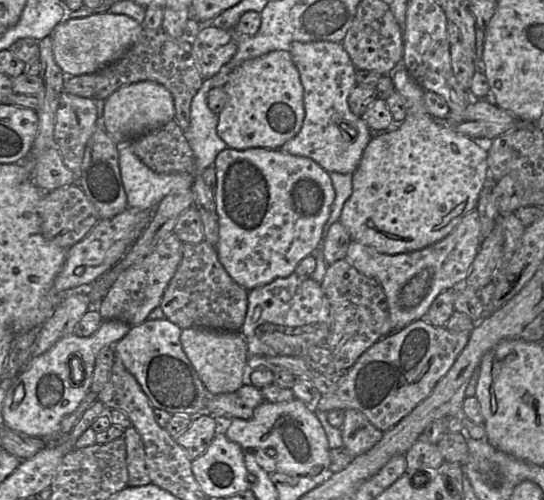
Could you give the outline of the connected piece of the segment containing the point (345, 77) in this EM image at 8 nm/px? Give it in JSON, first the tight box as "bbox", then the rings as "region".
{"bbox":[280,42,372,174],"region":[[[293,42],[289,53],[303,86],[305,116],[298,133],[280,149],[291,155],[308,157],[327,172],[353,174],[372,136],[367,124],[348,105],[348,96],[357,85],[356,67],[339,42]]]}

